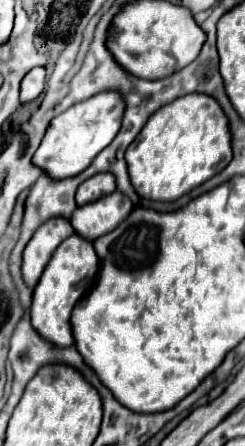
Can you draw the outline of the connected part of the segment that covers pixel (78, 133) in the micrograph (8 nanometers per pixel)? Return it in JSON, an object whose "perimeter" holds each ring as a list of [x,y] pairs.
{"perimeter":[[[113,91],[99,93],[79,105],[69,107],[65,113],[51,121],[39,149],[31,159],[33,165],[43,169],[51,179],[67,179],[79,175],[113,141],[121,128],[124,110],[125,103],[121,95]]]}

